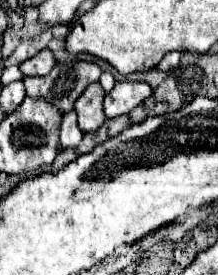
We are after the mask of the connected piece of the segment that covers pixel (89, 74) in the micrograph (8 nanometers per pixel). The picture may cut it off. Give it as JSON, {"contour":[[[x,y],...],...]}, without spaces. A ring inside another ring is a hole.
{"contour":[[[90,61],[58,63],[46,77],[24,77],[24,85],[28,97],[42,97],[58,111],[68,113],[82,91],[100,75],[102,69]]]}

